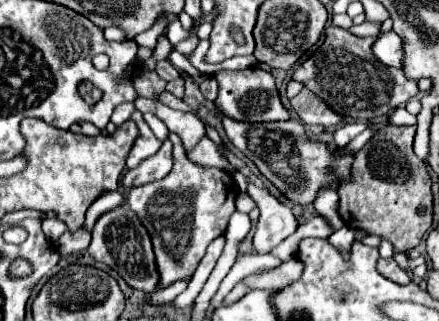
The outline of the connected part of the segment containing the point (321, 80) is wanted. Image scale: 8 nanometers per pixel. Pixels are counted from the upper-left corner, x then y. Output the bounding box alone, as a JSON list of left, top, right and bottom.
[293,27,419,119]

